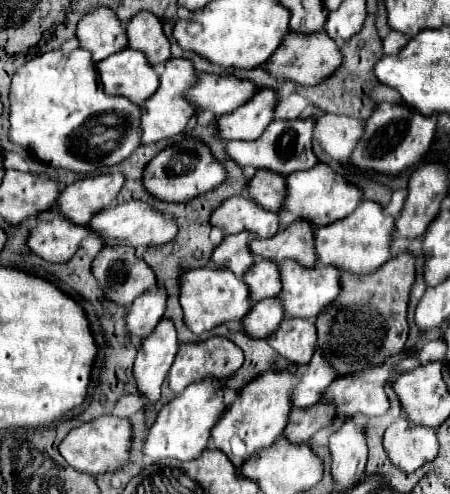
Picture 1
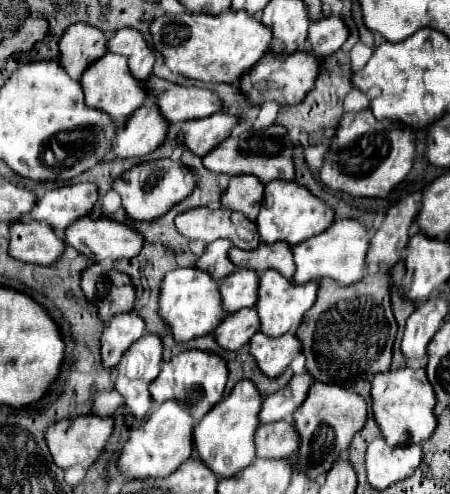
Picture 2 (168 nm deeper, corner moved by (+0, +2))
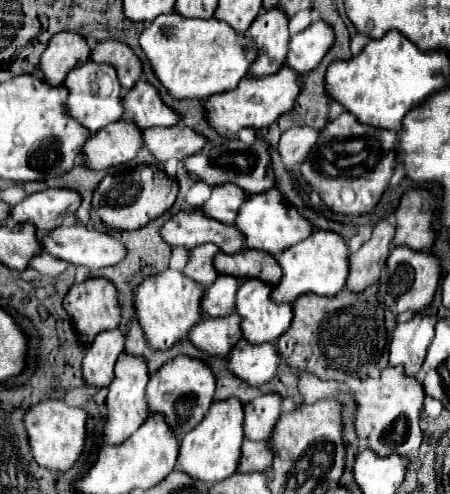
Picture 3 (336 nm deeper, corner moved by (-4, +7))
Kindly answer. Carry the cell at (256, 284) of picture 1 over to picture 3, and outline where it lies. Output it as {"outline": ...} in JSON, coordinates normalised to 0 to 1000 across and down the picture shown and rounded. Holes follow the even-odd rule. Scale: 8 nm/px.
{"outline":[[[484,557],[476,577],[458,581],[449,593],[444,626],[462,642],[502,642],[520,626],[520,597],[529,589],[533,569],[524,561]]]}

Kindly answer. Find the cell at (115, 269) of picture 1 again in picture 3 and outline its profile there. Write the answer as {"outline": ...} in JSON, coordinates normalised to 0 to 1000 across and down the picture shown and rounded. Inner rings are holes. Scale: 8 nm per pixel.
{"outline":[[[196,565],[160,577],[142,601],[142,626],[156,638],[182,698],[196,698],[236,666],[258,666],[267,650],[258,581],[240,565]]]}

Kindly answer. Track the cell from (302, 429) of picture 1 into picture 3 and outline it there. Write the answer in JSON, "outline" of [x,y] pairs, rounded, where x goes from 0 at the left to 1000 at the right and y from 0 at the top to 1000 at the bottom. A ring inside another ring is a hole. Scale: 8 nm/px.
{"outline":[[[551,893],[538,897],[538,933],[529,953],[591,953],[604,933],[604,917],[596,913],[596,893]]]}

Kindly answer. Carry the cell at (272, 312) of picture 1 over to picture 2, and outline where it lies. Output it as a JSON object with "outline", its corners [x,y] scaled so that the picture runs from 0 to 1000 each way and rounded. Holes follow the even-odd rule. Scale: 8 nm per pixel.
{"outline":[[[547,623],[507,636],[498,652],[476,668],[476,680],[493,704],[538,709],[551,704],[556,684],[569,672],[573,672],[573,636],[564,636],[564,623]]]}

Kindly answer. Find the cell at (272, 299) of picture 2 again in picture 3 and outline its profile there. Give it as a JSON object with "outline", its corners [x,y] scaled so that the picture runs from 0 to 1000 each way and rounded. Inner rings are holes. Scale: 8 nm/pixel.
{"outline":[[[547,565],[533,573],[533,585],[524,593],[524,613],[520,613],[520,634],[533,642],[533,666],[538,666],[538,686],[582,698],[582,694],[609,694],[640,662],[649,650],[649,617],[644,613],[609,613],[600,605],[600,577],[573,569],[573,565]]]}

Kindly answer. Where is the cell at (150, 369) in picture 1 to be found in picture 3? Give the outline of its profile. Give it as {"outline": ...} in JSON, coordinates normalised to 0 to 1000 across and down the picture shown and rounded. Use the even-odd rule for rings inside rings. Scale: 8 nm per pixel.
{"outline":[[[267,719],[253,743],[253,767],[240,783],[236,800],[236,860],[227,868],[227,893],[231,901],[262,901],[280,893],[329,844],[329,824],[320,808],[320,787],[329,775],[329,751],[324,735],[311,723],[289,723],[289,719]]]}

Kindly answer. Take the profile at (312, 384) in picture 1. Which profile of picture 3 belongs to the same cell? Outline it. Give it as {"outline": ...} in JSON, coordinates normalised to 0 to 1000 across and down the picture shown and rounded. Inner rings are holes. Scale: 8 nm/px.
{"outline":[[[591,796],[542,820],[542,885],[560,893],[587,893],[600,885],[609,856],[622,840],[627,804]]]}

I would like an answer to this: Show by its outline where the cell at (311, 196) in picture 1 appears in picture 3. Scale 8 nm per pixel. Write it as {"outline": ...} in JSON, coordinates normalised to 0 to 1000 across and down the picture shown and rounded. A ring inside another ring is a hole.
{"outline":[[[613,383],[551,395],[551,403],[538,411],[538,423],[529,427],[520,460],[529,460],[529,468],[542,476],[547,504],[573,504],[600,516],[618,516],[636,508],[644,496],[676,488],[693,472],[693,455],[676,439],[667,439],[658,419],[636,415],[627,391]]]}

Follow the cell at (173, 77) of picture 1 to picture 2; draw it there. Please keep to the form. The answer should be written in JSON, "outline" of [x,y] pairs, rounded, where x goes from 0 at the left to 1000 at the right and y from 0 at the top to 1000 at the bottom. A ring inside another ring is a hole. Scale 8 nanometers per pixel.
{"outline":[[[347,206],[307,219],[280,251],[262,255],[249,308],[258,320],[316,320],[364,291],[373,259],[378,247],[360,239]]]}

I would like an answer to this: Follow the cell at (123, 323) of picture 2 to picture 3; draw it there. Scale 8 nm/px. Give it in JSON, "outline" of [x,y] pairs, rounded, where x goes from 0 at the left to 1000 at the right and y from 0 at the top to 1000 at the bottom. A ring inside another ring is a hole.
{"outline":[[[262,666],[222,674],[191,706],[182,731],[182,763],[200,783],[240,783],[253,763],[253,735],[276,706],[276,674]]]}

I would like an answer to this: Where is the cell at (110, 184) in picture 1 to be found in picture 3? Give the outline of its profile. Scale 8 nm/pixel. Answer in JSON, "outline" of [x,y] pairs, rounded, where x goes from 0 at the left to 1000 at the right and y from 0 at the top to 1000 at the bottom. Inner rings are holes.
{"outline":[[[102,383],[102,387],[89,387],[89,391],[58,395],[53,407],[36,411],[22,423],[22,447],[31,447],[31,451],[76,451],[80,468],[89,468],[93,482],[100,476],[100,470],[93,472],[93,468],[107,470],[133,460],[142,439],[164,435],[164,427],[173,419],[178,419],[178,395],[169,387],[160,387],[160,383]]]}

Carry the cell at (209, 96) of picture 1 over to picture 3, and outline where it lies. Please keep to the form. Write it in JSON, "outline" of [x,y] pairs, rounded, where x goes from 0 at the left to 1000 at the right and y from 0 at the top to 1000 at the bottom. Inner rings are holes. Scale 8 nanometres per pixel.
{"outline":[[[311,160],[271,196],[271,213],[276,213],[271,245],[302,249],[307,261],[378,257],[400,245],[400,233],[373,213],[364,213],[360,200],[351,196],[351,184],[320,160]]]}

